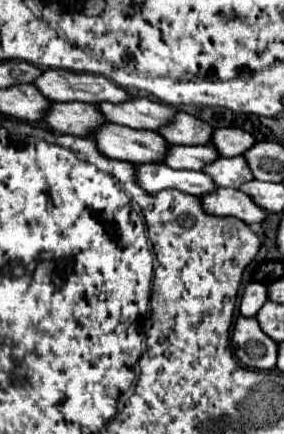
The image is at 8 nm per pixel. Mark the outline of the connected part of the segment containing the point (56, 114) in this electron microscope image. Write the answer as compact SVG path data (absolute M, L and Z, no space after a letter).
M53 103L43 121L57 133L79 137L91 137L97 127L107 123L105 115L99 111L99 107L95 107L95 103Z

